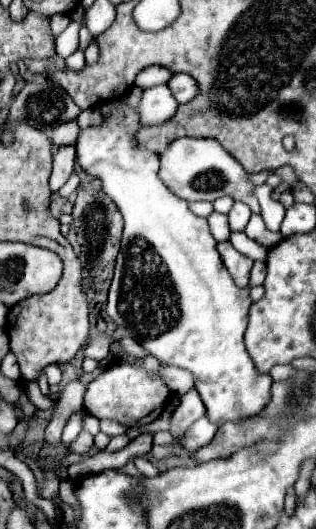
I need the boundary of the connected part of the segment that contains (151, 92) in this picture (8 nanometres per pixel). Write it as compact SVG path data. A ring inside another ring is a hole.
M155 85L143 89L139 103L139 121L141 125L161 125L175 115L177 101L171 95L167 85Z

